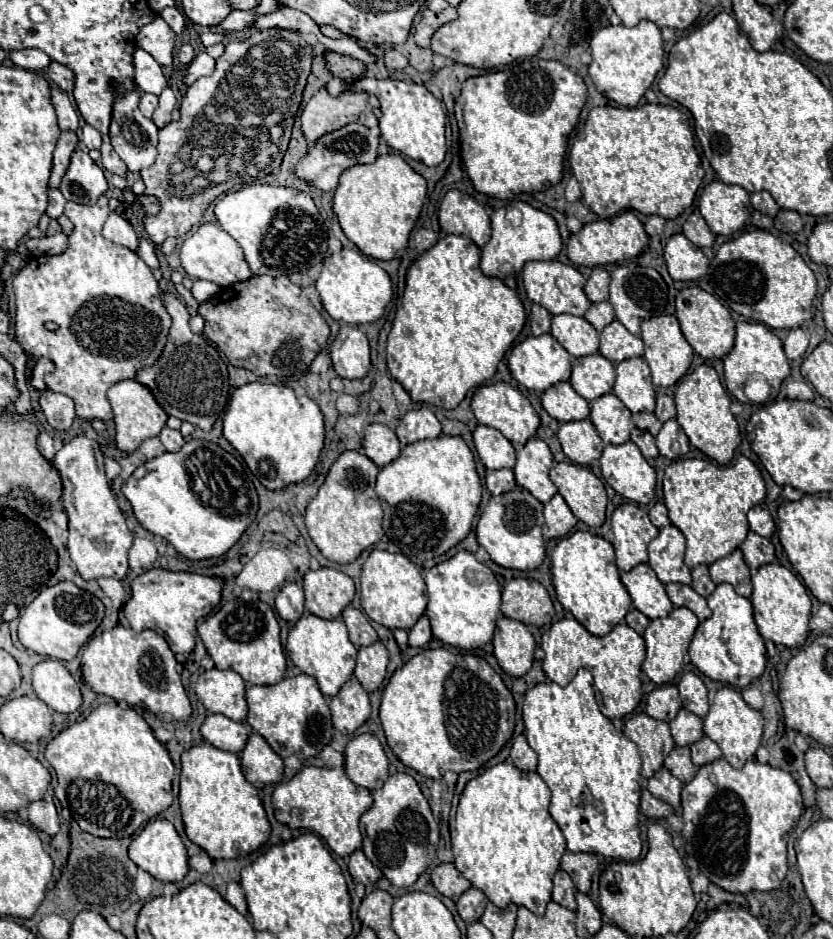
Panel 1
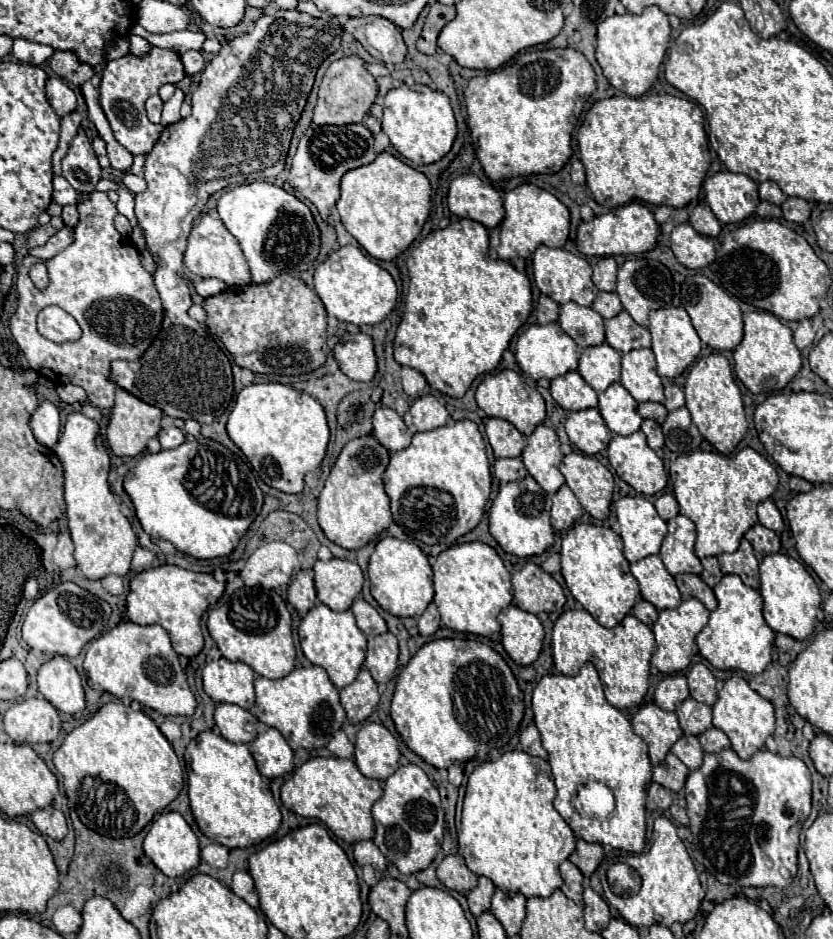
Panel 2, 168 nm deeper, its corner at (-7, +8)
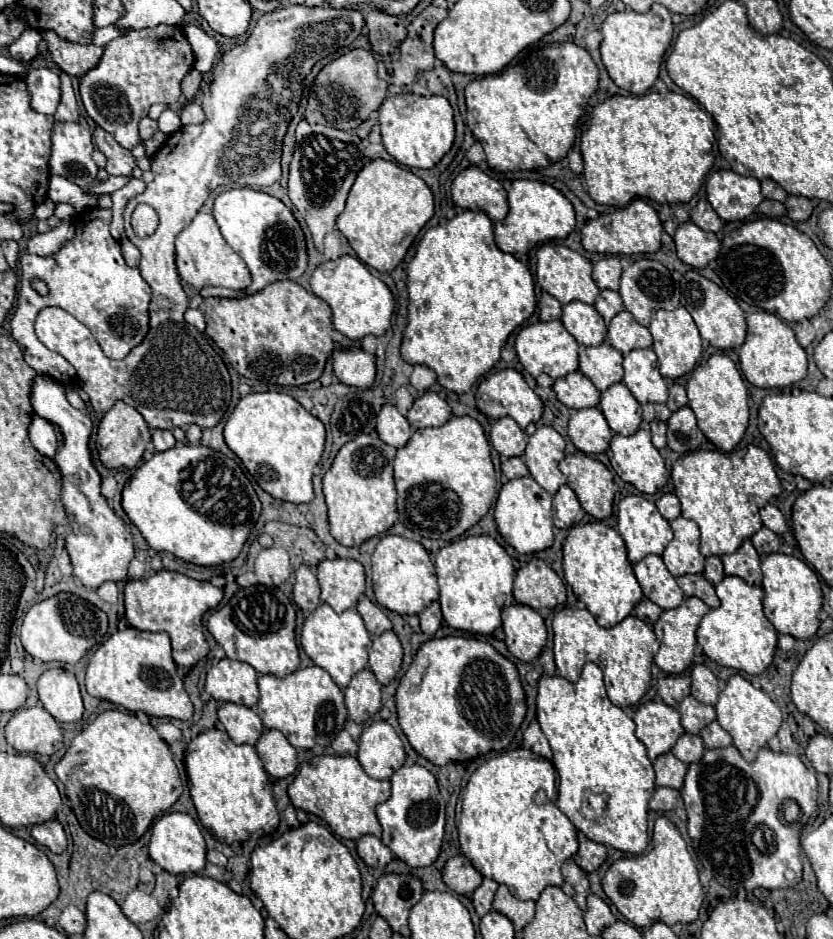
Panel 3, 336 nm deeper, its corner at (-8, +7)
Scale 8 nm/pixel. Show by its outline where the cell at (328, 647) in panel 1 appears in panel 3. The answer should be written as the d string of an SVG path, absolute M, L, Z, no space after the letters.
M323 603L305 619L303 629L301 629L301 645L303 645L305 653L309 655L309 659L313 659L315 665L325 669L331 675L331 679L341 689L345 689L347 683L351 681L351 677L367 667L371 639L369 639L369 633L363 625L361 615L357 613L357 609L347 609L343 613L335 613L327 603Z

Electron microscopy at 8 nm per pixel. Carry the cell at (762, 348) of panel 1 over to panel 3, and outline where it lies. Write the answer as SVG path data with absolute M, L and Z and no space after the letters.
M757 311L747 315L747 339L739 349L739 367L743 377L755 385L755 387L763 387L763 389L771 389L771 387L787 387L799 379L803 379L807 375L807 353L805 349L797 343L795 333L791 331L789 325L785 325L777 315L767 313L767 311Z

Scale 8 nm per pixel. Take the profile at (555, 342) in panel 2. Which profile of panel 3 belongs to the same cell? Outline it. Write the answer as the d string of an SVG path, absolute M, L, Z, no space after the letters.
M553 319L547 323L539 321L539 323L523 327L515 339L515 351L523 369L531 377L539 377L541 373L547 373L551 379L559 379L579 369L579 345L567 333L567 329L563 327L559 319Z

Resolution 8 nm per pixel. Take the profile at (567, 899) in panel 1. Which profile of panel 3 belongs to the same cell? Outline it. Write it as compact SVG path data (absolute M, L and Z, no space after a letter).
M567 859L561 867L561 873L565 877L565 883L561 889L565 891L565 895L575 899L581 909L585 909L585 897L589 895L589 881L585 871L573 859Z

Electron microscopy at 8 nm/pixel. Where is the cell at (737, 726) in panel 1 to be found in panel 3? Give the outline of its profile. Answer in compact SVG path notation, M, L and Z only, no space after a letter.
M733 675L729 679L727 687L719 693L719 701L715 705L715 711L717 711L717 723L733 737L733 745L739 749L739 753L747 761L753 761L757 751L761 747L765 747L767 741L771 737L775 737L775 733L781 727L779 707L771 701L771 697L767 693L763 693L761 689L755 689L741 675Z

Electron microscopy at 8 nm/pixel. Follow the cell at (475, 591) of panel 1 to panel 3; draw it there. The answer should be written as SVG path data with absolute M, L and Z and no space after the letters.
M465 537L453 541L451 545L443 547L435 559L435 571L439 579L439 603L433 601L421 615L421 631L425 635L435 635L441 625L441 611L443 619L449 627L459 631L469 631L477 635L491 635L495 629L501 627L501 609L507 603L513 603L513 563L507 551L491 537Z

